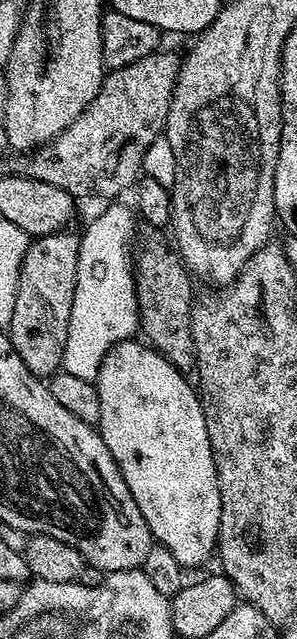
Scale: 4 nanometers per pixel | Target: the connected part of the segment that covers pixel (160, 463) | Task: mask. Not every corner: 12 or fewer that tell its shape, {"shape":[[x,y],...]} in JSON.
{"shape":[[138,339],[95,375],[99,436],[155,544],[214,557],[196,385]]}

